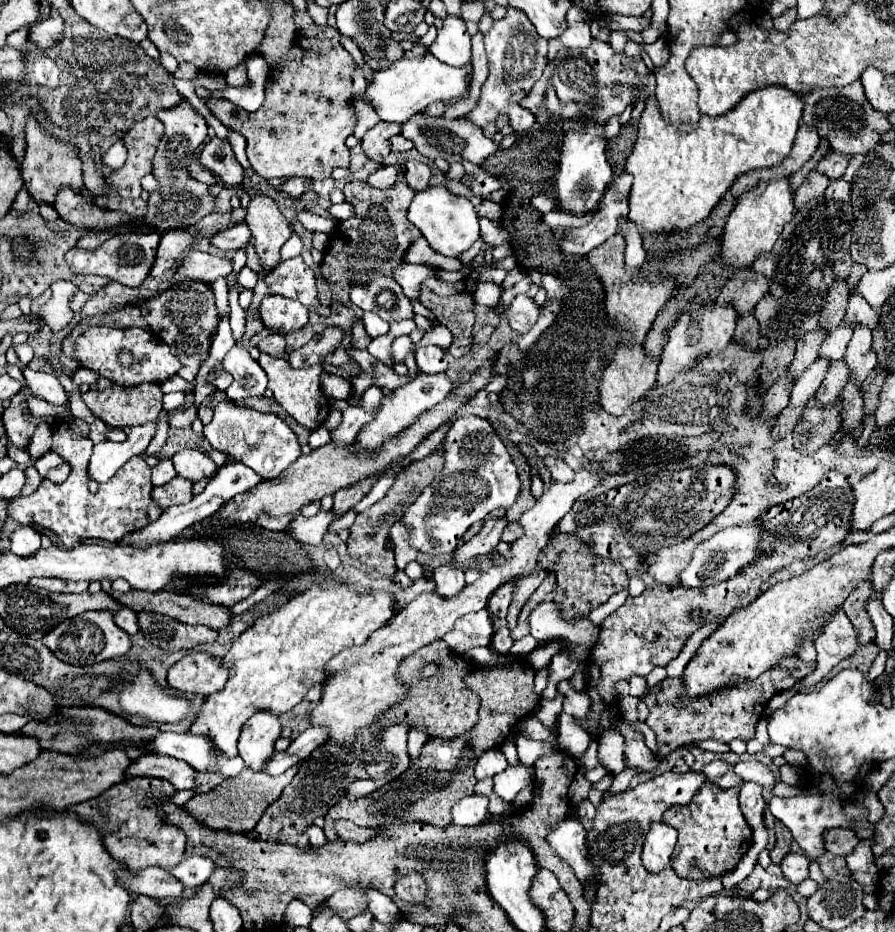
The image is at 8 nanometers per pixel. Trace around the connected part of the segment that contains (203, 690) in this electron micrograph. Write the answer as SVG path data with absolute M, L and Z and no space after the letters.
M198 650L178 660L166 676L168 686L176 692L182 690L182 696L210 696L212 692L222 690L226 680L228 670L222 666L222 662Z

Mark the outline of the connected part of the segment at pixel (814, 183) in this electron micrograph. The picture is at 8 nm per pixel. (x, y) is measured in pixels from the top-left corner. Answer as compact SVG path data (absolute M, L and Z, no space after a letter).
M812 170L812 172L808 174L806 182L794 192L794 206L796 206L796 210L802 208L806 202L822 196L824 190L828 188L828 184L830 184L830 180L828 180L824 174Z

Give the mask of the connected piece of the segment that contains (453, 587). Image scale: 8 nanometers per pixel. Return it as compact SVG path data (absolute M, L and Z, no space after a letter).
M452 564L436 568L432 578L436 582L436 594L442 594L442 598L452 598L464 588L464 570L454 570Z

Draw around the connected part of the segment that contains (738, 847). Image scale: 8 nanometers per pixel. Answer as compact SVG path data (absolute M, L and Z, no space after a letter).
M706 782L688 806L672 806L664 812L664 824L678 830L678 842L672 854L672 868L680 878L704 880L722 876L734 870L740 858L748 852L750 826L740 812L738 790L740 786L724 790L712 782Z

